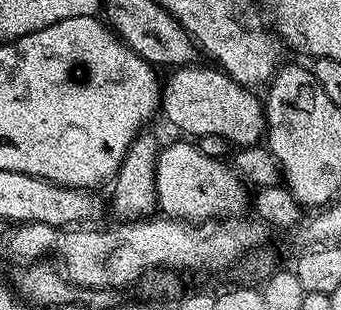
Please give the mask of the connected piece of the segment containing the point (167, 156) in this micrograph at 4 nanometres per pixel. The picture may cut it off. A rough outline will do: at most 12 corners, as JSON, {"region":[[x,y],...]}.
{"region":[[194,142],[157,157],[158,210],[184,223],[242,216],[249,191]]}

